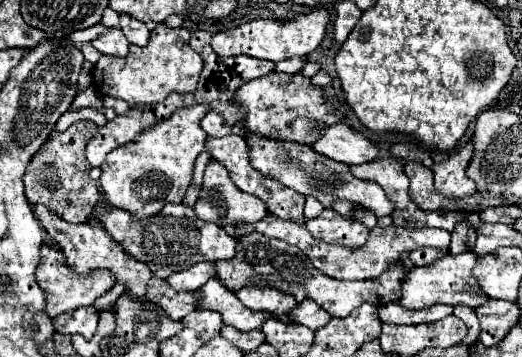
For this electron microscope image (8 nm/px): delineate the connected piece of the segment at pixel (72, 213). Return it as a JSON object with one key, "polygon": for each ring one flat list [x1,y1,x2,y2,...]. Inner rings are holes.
{"polygon":[[74,122,64,134,52,134,48,142,34,154,24,174,26,198,30,204,44,204,66,222,88,222,96,218,96,206,100,206,100,188,90,180,90,162,84,156,88,138,96,134,90,122]]}

